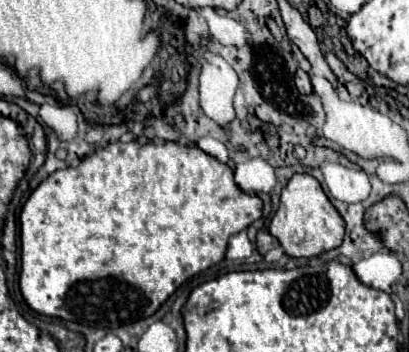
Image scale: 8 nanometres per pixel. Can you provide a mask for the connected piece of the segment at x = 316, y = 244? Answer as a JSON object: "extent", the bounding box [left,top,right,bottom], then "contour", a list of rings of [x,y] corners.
{"extent":[269,175,345,259],"contour":[[[293,175],[281,193],[279,209],[269,223],[269,233],[281,243],[283,251],[295,259],[317,257],[339,247],[343,241],[343,231],[345,221],[341,221],[341,215],[333,209],[321,183],[311,175]]]}

